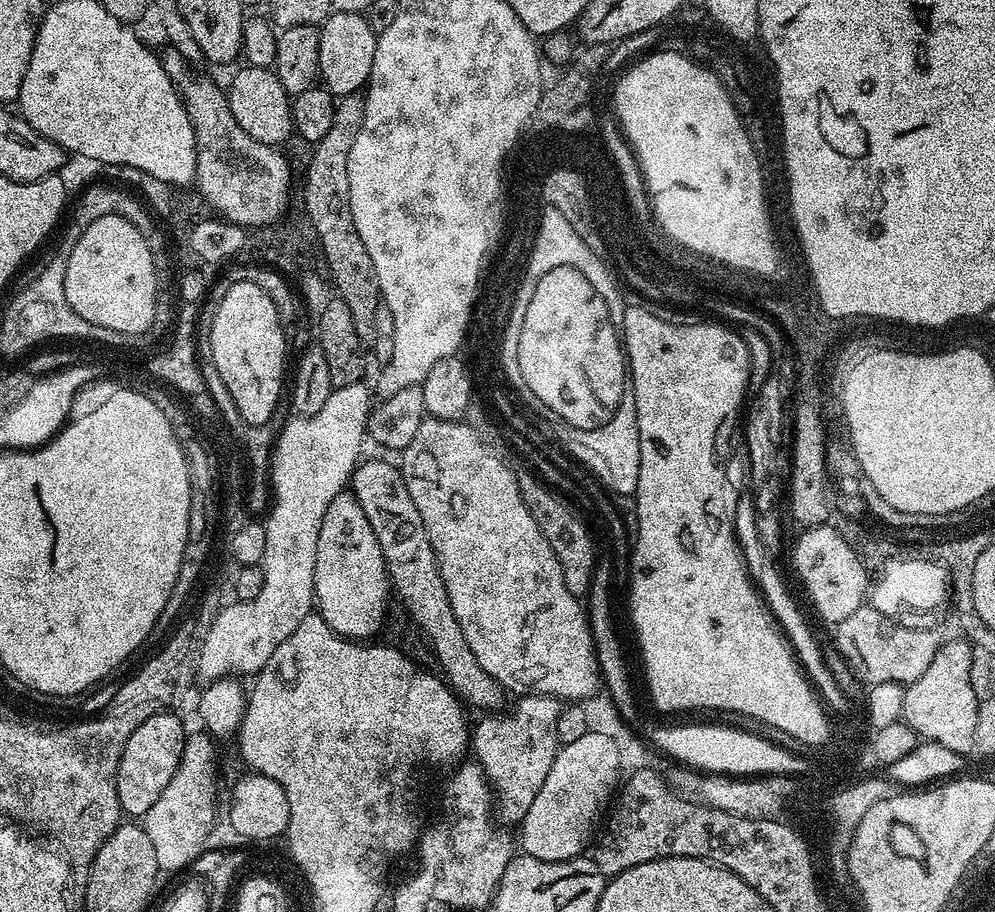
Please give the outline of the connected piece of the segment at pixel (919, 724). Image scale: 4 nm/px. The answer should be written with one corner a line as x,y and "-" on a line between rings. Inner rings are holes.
945,639
934,654
934,662
926,666
926,674
904,688
903,723
909,724
917,737
961,754
972,752
978,707
978,690
972,685
972,654
974,648
968,640

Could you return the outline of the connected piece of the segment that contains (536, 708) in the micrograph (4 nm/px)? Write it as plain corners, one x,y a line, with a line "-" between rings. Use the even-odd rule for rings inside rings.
524,694
519,697
513,712
508,712
505,716
496,716
500,714
488,714
480,725
475,725
474,735
471,737
470,744
476,748
475,759
481,768
484,769
484,775
488,777
489,784
494,789
494,808
508,824
519,825
526,818
530,806
534,806
534,798
542,790
542,782
552,769
552,763
558,751
558,741
556,739
556,723
562,704
554,696
533,696

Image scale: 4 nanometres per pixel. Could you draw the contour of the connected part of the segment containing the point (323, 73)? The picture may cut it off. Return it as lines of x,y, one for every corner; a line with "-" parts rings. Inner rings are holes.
333,11
320,28
320,74
323,87
333,97
349,96
351,92
360,92
368,83
374,66
374,54
378,34
367,19
358,12

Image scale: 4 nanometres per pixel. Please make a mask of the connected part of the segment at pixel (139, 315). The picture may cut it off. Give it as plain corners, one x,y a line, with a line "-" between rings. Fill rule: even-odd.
103,216
86,229
68,253
66,302
86,322
126,333
147,331
156,319
156,264
148,240
125,216

